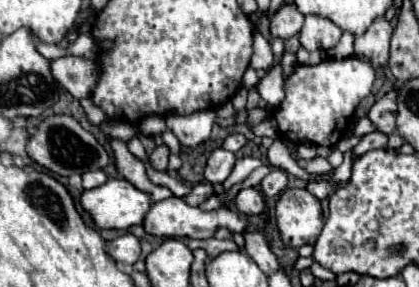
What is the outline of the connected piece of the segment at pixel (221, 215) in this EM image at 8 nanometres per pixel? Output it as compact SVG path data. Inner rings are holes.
M171 196L171 198L155 202L151 206L151 212L147 212L147 220L143 220L143 226L153 236L163 236L163 238L183 238L183 236L187 236L187 238L205 240L205 238L213 238L219 228L227 228L233 234L245 234L249 230L249 220L247 220L245 214L241 214L237 210L231 210L225 204L219 204L211 212L203 212L197 206L189 206L183 198Z

